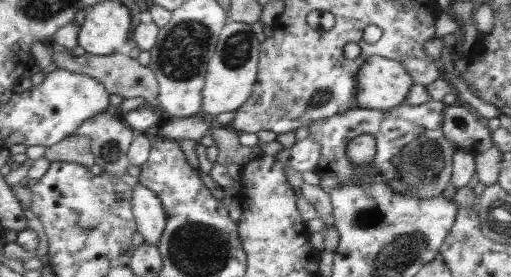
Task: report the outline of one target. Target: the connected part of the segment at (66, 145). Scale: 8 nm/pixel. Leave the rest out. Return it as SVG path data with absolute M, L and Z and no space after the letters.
M71 134L61 142L48 146L43 154L45 160L53 162L63 160L71 163L82 164L85 167L92 167L95 164L95 155L90 149L90 140L85 136Z

